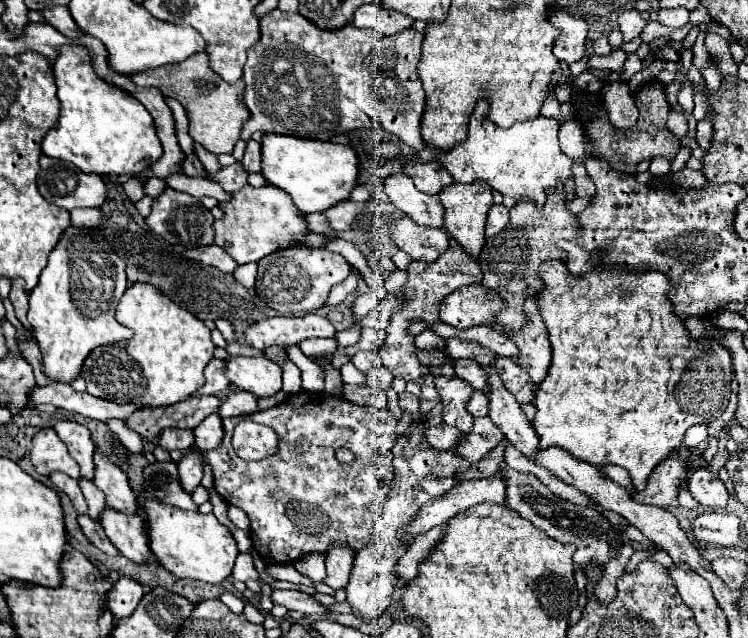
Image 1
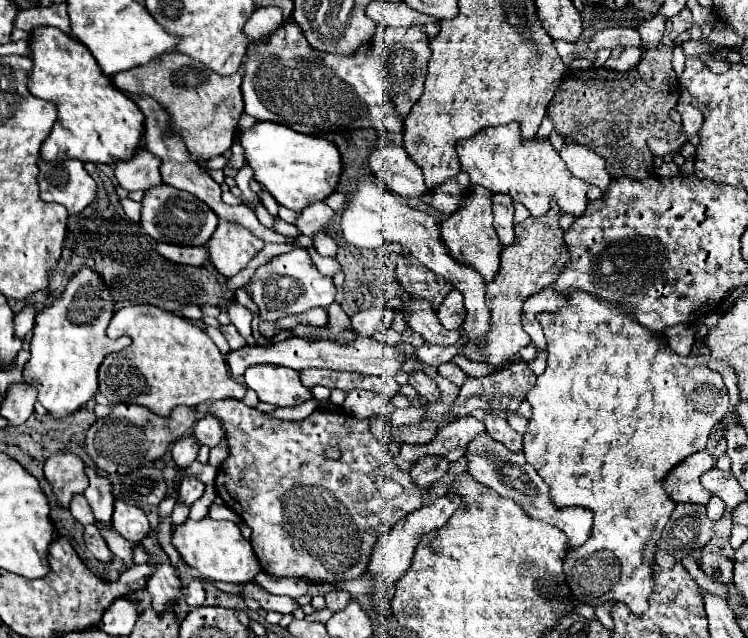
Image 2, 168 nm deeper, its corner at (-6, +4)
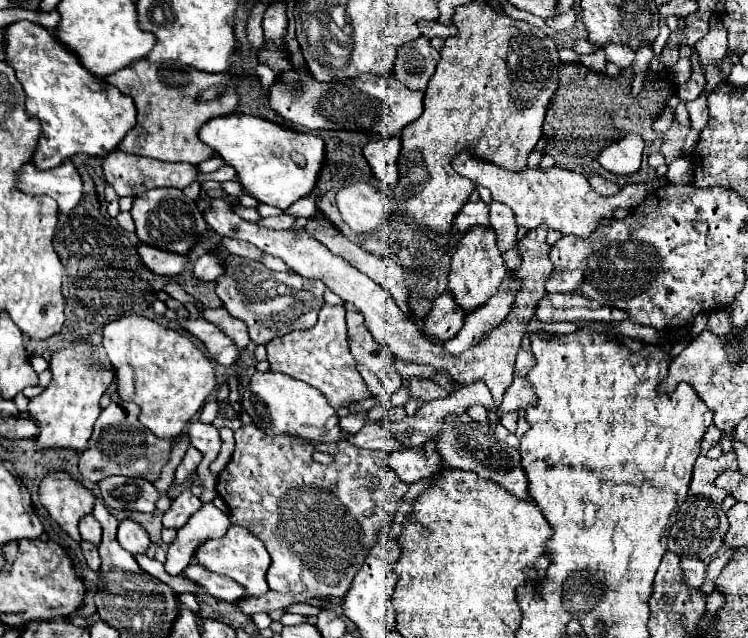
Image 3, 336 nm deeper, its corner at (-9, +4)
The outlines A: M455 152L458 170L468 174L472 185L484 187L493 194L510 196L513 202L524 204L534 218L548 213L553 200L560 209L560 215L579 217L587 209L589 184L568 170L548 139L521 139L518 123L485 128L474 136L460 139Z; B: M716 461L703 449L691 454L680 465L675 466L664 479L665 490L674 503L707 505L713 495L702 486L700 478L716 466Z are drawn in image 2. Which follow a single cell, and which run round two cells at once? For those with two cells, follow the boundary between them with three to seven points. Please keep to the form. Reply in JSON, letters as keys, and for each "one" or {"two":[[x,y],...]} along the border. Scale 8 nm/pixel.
{"A":"one","B":"one"}

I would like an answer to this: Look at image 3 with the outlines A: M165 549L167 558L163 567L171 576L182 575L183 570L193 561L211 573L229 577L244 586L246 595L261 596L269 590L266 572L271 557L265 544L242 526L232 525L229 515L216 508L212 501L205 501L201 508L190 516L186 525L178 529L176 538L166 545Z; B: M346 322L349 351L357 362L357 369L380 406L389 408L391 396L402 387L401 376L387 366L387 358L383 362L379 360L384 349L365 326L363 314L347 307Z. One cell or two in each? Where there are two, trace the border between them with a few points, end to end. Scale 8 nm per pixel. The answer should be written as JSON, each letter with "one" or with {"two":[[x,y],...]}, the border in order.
{"A":{"two":[[232,525],[220,537],[207,539],[200,544],[192,553],[192,560]]},"B":"one"}

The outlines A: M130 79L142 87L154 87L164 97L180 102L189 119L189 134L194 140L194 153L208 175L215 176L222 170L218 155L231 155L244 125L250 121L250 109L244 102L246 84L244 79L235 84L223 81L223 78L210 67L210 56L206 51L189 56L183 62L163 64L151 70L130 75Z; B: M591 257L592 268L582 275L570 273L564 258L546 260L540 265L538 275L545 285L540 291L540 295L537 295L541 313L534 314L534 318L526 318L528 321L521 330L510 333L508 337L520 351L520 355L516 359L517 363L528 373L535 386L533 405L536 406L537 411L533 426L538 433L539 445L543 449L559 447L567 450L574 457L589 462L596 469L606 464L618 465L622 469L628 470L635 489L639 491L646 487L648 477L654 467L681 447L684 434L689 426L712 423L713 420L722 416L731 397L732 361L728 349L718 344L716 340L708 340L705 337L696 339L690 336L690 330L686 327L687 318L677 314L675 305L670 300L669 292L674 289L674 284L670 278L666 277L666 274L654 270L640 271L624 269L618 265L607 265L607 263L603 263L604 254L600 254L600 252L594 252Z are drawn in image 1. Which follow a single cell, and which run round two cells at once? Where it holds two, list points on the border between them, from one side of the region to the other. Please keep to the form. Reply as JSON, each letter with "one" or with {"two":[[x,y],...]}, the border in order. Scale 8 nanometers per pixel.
{"A":{"two":[[194,141],[199,142],[217,155]]},"B":{"two":[[541,313],[551,345],[551,363],[548,373],[535,387]]}}

